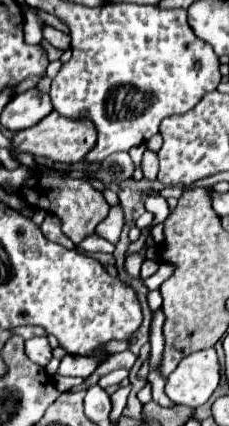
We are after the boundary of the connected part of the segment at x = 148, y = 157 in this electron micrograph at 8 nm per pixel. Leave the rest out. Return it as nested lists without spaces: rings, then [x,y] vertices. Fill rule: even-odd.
[[[145,151],[145,155],[143,155],[143,161],[141,161],[141,165],[143,165],[143,175],[147,177],[147,179],[157,179],[157,153],[153,153],[153,151]]]

